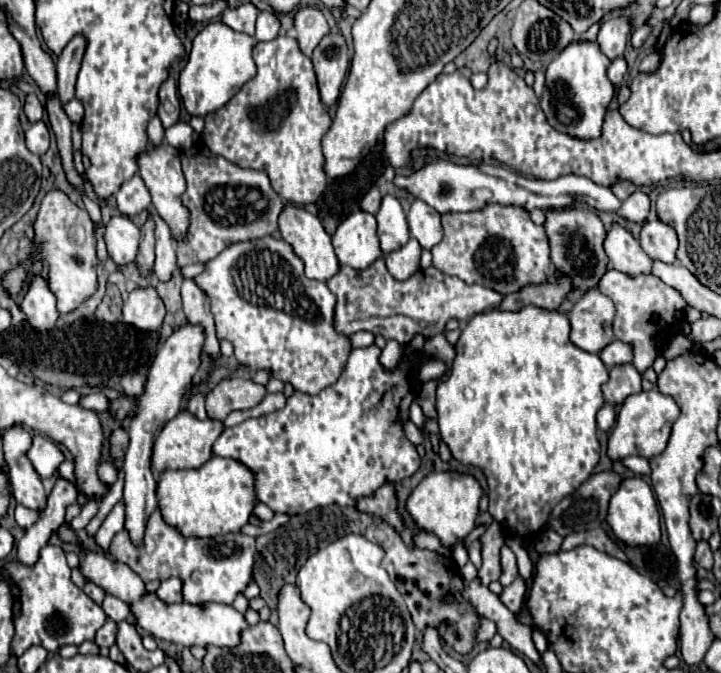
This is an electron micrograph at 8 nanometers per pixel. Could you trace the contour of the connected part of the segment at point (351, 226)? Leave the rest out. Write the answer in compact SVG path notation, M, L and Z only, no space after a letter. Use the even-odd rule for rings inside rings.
M356 210L344 218L332 236L338 260L356 270L364 270L380 258L382 250L378 244L376 226L376 218L364 210Z

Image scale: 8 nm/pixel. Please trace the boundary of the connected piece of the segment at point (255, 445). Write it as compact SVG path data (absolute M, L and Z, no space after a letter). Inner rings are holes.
M354 348L340 382L324 388L316 396L294 392L282 410L264 414L260 418L248 418L238 426L224 428L212 446L212 452L222 458L234 458L256 474L258 500L268 504L276 514L304 514L312 508L338 504L352 506L360 496L372 494L386 480L400 482L412 476L420 468L420 456L416 446L406 440L402 422L408 420L408 406L418 392L416 370L422 364L420 356L406 358L398 368L384 372L378 362L380 348Z

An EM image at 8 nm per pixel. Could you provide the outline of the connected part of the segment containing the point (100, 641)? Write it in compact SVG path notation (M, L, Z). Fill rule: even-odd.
M108 618L106 624L96 632L94 642L96 642L100 648L110 648L110 646L114 644L114 638L116 638L116 622Z

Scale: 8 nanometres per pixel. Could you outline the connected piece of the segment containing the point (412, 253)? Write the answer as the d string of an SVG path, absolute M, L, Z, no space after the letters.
M410 238L406 246L390 252L388 256L384 256L386 260L386 268L388 272L396 278L396 280L406 280L410 278L418 268L420 268L420 244L416 242L416 238Z

